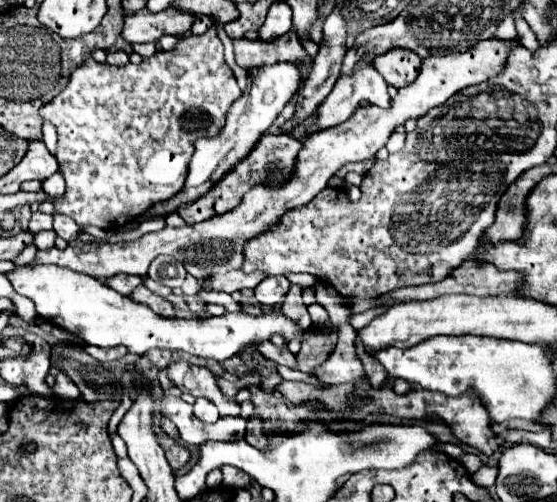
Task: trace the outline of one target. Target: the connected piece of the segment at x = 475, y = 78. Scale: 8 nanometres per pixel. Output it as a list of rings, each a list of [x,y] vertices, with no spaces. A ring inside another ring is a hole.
[[[492,36],[488,40],[480,40],[476,46],[472,46],[472,50],[466,50],[466,52],[452,52],[446,56],[424,58],[418,78],[412,84],[398,90],[396,98],[390,102],[390,108],[380,108],[374,104],[358,106],[356,112],[346,122],[332,126],[332,128],[318,130],[314,132],[314,136],[308,136],[298,156],[294,176],[276,192],[264,186],[254,186],[250,192],[244,194],[242,204],[210,220],[204,220],[192,226],[182,226],[182,228],[166,226],[160,232],[144,234],[142,238],[134,242],[90,244],[90,242],[72,240],[66,250],[58,250],[58,248],[44,250],[44,252],[38,250],[36,260],[32,264],[56,264],[56,266],[64,266],[64,268],[94,276],[96,280],[108,280],[110,276],[116,276],[116,274],[134,274],[134,276],[144,278],[150,262],[162,254],[174,256],[178,262],[184,264],[184,268],[188,266],[188,272],[190,272],[190,264],[204,264],[204,266],[228,264],[228,266],[240,268],[242,266],[242,244],[248,238],[274,226],[284,212],[306,206],[320,190],[326,188],[328,178],[336,170],[340,170],[344,164],[370,160],[386,144],[388,136],[394,132],[396,126],[404,124],[410,118],[424,116],[430,108],[442,106],[452,94],[460,92],[466,86],[496,78],[504,70],[508,62],[508,54],[512,52],[516,44],[518,40],[502,40],[502,38]],[[202,250],[206,252],[204,262],[202,262]]]

